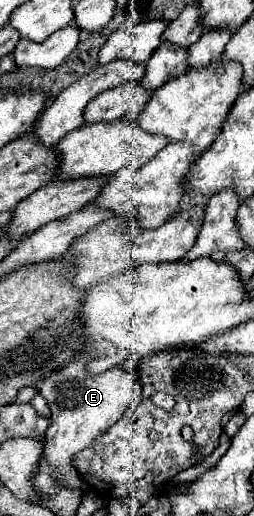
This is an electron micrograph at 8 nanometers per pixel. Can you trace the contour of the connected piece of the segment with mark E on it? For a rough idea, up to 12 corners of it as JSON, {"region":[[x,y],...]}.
{"region":[[138,372],[44,378],[52,410],[36,486],[86,482],[74,456],[142,402]]}

